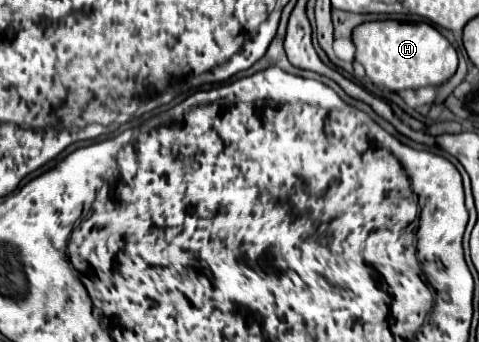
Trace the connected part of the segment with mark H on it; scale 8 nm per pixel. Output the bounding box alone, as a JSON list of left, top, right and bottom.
[353,19,457,91]

